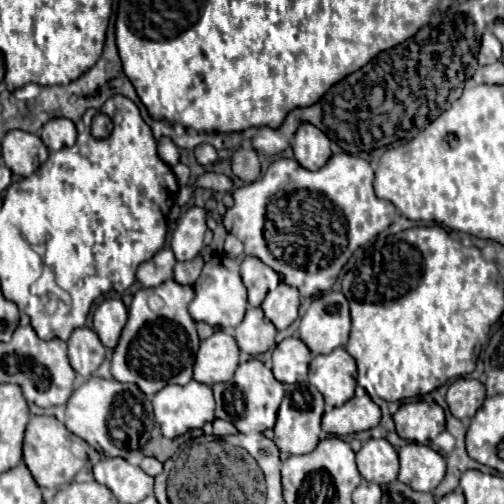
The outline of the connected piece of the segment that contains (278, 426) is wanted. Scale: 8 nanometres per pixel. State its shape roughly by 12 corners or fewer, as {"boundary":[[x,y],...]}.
{"boundary":[[286,384],[274,424],[282,454],[308,454],[320,440],[324,398]]}

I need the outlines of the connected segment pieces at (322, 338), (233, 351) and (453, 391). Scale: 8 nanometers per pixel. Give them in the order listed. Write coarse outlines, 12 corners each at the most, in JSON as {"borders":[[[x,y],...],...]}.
{"borders":[[[342,292],[312,300],[300,340],[314,356],[346,346],[350,310]],[[216,330],[200,342],[194,380],[228,382],[238,368],[238,344]],[[458,378],[446,392],[456,418],[472,418],[484,402],[484,386]]]}

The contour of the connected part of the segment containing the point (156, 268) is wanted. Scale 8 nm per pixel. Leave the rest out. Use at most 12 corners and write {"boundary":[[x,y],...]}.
{"boundary":[[162,248],[140,264],[136,278],[144,288],[172,278],[174,252]]}

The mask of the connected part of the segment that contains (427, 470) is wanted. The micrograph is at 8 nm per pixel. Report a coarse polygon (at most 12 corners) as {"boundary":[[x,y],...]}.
{"boundary":[[410,442],[398,450],[398,480],[432,492],[446,462],[430,446]]}

